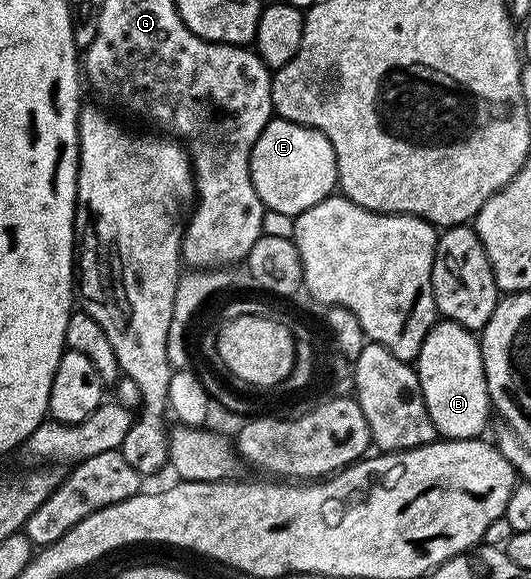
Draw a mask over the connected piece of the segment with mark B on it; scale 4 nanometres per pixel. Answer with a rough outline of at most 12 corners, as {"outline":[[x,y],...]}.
{"outline":[[434,323],[415,370],[438,436],[491,416],[474,332]]}

